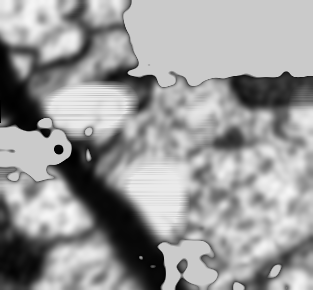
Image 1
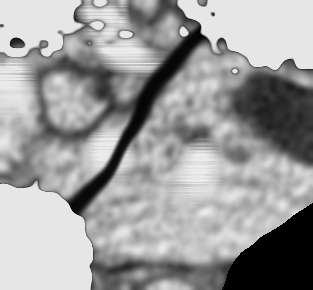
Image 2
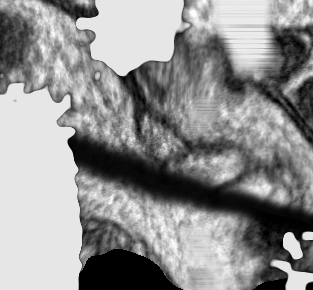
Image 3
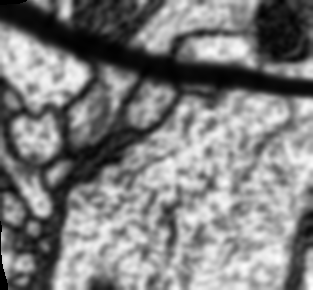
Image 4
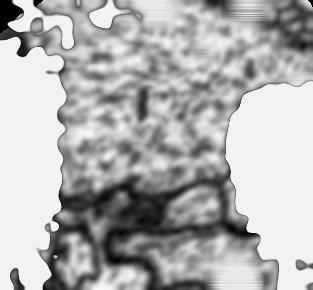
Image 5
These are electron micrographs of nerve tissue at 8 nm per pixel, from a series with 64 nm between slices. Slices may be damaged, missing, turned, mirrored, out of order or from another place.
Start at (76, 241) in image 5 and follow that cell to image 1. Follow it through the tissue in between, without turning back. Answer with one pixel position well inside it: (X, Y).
(106, 3)

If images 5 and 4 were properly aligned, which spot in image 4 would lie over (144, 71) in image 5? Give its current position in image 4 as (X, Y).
(191, 255)

